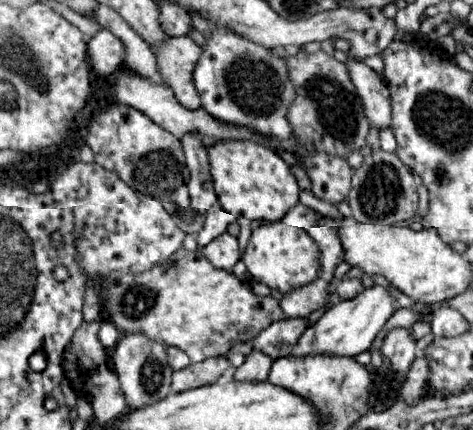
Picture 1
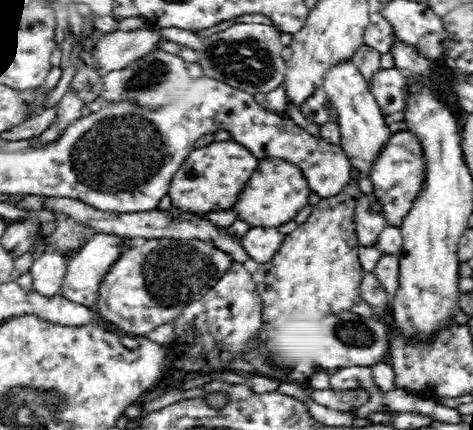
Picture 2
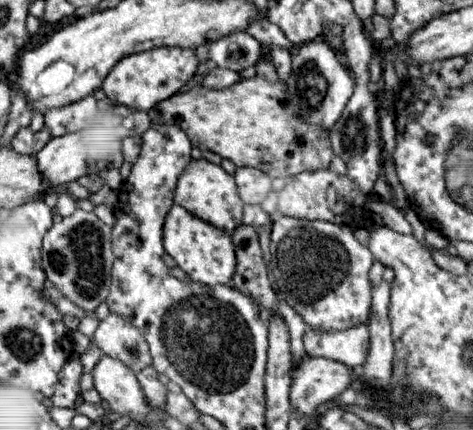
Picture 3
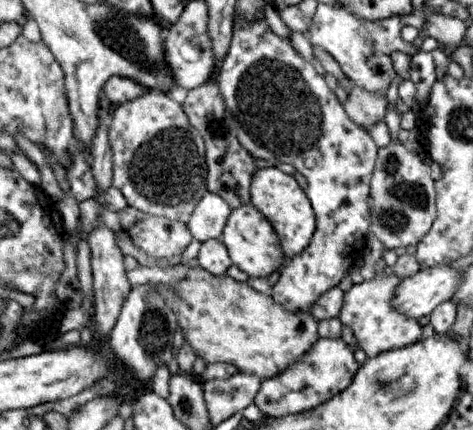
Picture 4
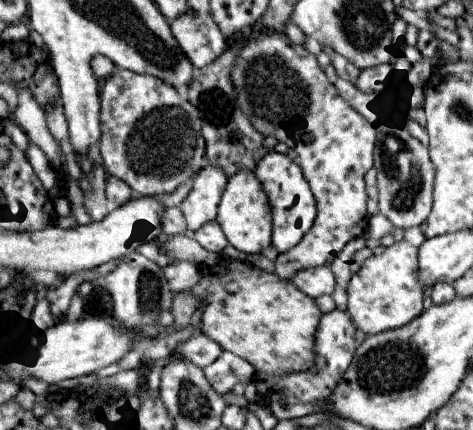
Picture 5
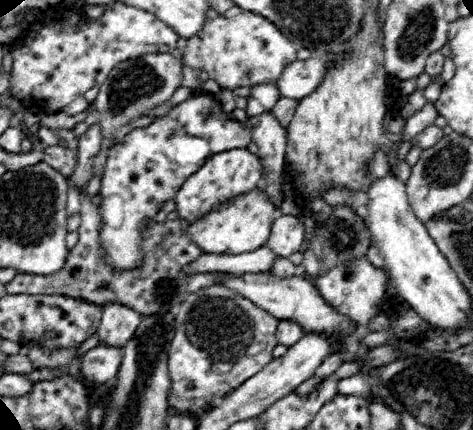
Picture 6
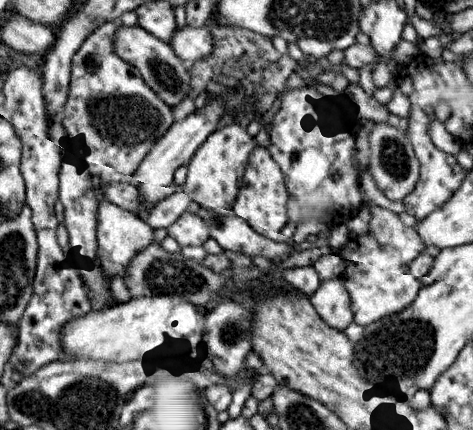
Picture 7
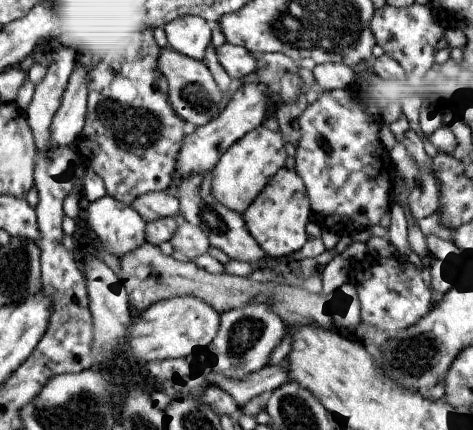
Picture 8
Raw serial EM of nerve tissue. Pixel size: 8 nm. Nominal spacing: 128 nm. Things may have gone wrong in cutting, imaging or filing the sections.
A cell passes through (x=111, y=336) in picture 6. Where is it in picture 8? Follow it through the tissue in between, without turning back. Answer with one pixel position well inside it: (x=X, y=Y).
(x=235, y=60)

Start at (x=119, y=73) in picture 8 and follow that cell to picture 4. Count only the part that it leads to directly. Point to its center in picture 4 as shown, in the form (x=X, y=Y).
(x=159, y=162)

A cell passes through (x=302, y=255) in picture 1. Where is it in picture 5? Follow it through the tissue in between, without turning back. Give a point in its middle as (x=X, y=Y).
(x=244, y=212)

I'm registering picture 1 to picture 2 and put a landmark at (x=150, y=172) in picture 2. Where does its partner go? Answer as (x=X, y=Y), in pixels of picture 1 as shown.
(x=245, y=122)

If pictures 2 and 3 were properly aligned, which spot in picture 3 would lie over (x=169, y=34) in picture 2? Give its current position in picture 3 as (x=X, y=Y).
(x=81, y=332)

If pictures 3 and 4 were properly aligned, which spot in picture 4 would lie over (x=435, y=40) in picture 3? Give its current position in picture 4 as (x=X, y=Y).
(x=21, y=385)

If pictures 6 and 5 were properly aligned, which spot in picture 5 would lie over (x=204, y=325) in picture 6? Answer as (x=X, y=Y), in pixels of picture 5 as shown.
(x=165, y=125)

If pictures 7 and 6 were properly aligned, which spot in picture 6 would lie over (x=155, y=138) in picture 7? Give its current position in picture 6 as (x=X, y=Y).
(x=220, y=302)

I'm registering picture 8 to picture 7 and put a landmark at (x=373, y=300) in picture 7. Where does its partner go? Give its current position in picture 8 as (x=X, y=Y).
(x=383, y=310)

